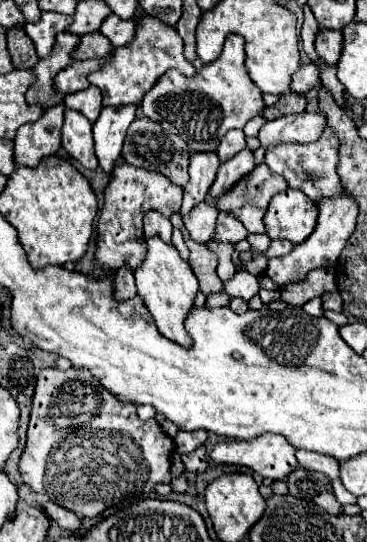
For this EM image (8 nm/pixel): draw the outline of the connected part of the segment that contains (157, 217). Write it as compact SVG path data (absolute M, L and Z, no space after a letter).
M157 210L145 212L145 216L143 216L145 238L151 238L151 236L159 234L165 242L171 244L171 230L173 230L173 226L171 226L169 218L165 218L161 212L157 212Z

